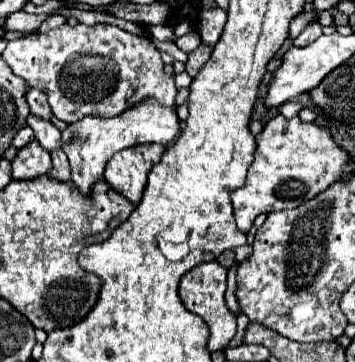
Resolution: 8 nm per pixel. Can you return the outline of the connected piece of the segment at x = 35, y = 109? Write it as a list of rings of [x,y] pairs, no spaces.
[[[29,89],[29,93],[27,93],[27,103],[29,103],[33,115],[37,115],[37,117],[41,117],[41,119],[47,119],[47,121],[53,117],[51,107],[49,107],[47,97],[45,97],[43,91],[39,91],[39,89]]]

